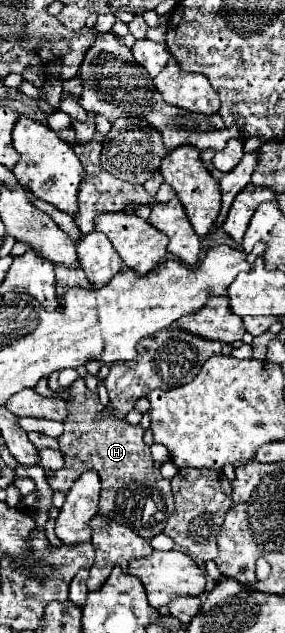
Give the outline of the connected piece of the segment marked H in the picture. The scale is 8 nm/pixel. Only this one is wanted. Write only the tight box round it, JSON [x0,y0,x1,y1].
[47,377,173,539]

